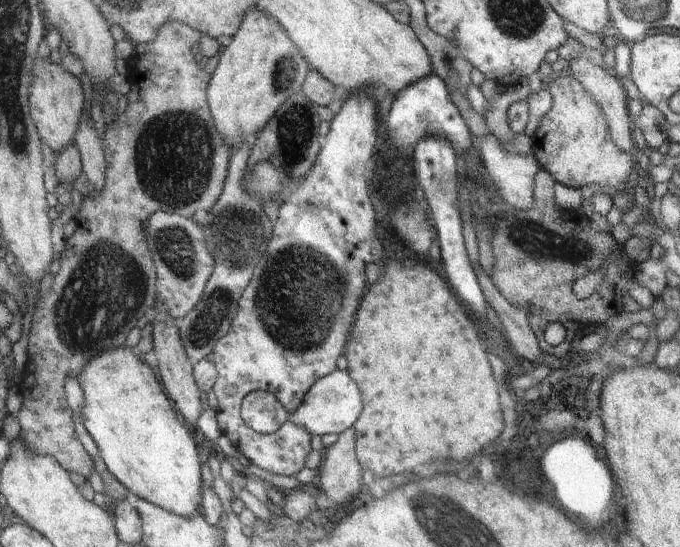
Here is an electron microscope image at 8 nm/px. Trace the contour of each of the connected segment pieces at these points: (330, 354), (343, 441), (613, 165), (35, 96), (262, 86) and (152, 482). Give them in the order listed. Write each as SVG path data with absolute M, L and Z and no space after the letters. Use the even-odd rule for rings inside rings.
M354 94L350 96L348 100L344 100L340 111L334 115L330 121L330 130L326 135L326 144L319 150L316 162L312 165L310 172L303 178L302 184L288 196L288 200L278 206L278 218L273 225L274 232L271 236L271 242L268 248L265 250L264 256L259 258L258 264L256 264L256 272L251 278L250 284L244 289L244 294L240 297L238 302L238 310L230 330L216 342L214 352L210 354L210 359L215 363L215 366L219 371L219 378L215 382L213 389L214 394L218 399L218 407L216 408L216 420L220 428L221 434L228 436L228 440L232 442L232 446L246 458L250 460L250 463L266 472L272 472L272 474L280 474L280 476L296 476L302 468L304 468L304 462L306 462L306 456L310 452L310 434L296 426L294 420L290 418L282 424L282 426L276 430L276 432L270 434L254 432L252 428L248 428L246 423L241 418L241 401L242 397L246 396L249 392L256 390L264 390L270 394L274 394L277 399L286 406L286 409L292 414L296 408L304 401L304 396L311 390L311 386L316 381L320 381L320 378L326 377L327 374L336 371L336 362L338 358L342 356L344 352L344 346L347 346L346 340L348 340L348 334L350 334L350 328L352 328L352 320L354 320L354 312L358 308L358 302L360 298L364 296L364 290L366 290L366 264L368 262L374 262L374 260L380 260L382 256L382 244L376 236L376 222L374 222L374 210L372 210L372 204L370 204L370 198L368 198L368 190L366 190L366 178L364 178L364 172L366 172L366 166L370 162L370 148L372 148L372 154L374 154L374 144L376 144L376 122L378 122L378 108L376 106L376 100L370 102L364 94ZM225 386L236 386L236 392L232 396L228 395L228 388Z
M348 429L339 434L333 445L324 451L318 483L334 508L346 502L350 496L356 496L362 488L362 464L355 452L355 430Z
M569 72L549 80L545 87L552 96L552 107L540 120L540 126L532 137L532 153L540 168L546 169L555 182L576 188L578 193L590 184L599 183L602 191L608 190L615 202L624 203L630 209L629 192L635 160L631 152L620 150L613 142L604 110Z
M39 55L34 66L32 82L32 112L39 132L46 144L57 154L74 144L76 130L79 130L80 118L83 118L84 90L80 79L62 64L53 62L50 56Z
M258 10L248 14L240 38L234 38L228 46L222 47L219 56L208 85L208 103L211 104L216 130L234 149L237 140L252 141L283 102L301 92L308 64L288 40L286 32L270 16Z
M114 348L108 352L96 354L77 377L82 388L84 400L80 408L80 418L86 430L97 444L99 454L110 471L126 488L132 490L140 499L146 500L176 516L192 516L200 504L200 462L196 454L196 442L190 430L180 422L177 408L168 404L168 396L164 394L160 382L154 380L152 372L144 362L136 358L130 348Z

